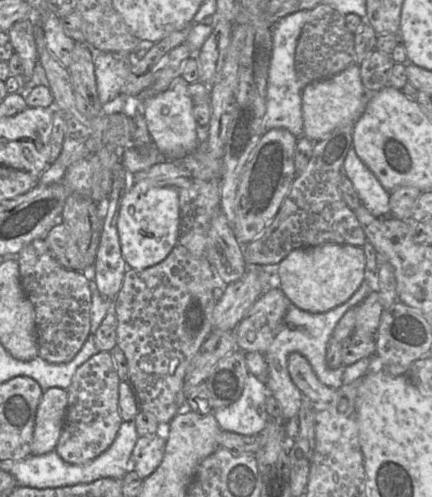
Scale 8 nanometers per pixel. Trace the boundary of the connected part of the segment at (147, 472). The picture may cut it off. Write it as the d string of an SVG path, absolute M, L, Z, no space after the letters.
M164 433L139 437L131 457L131 469L143 479L150 476L160 465L165 451Z

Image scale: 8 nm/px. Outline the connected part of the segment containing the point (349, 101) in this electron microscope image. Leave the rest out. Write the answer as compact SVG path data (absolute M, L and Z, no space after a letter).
M352 64L334 76L311 82L302 89L303 135L313 141L323 139L338 126L355 124L368 102L359 64Z

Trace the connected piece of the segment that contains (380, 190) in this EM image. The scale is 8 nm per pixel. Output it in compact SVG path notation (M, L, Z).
M351 148L343 163L344 174L352 182L362 205L375 217L390 214L390 193L381 185L374 173Z

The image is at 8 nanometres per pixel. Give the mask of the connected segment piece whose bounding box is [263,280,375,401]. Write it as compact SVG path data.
M364 280L346 303L324 313L310 313L301 310L295 305L289 307L284 317L282 329L275 336L267 351L263 353L268 365L268 375L265 384L271 395L277 400L286 399L288 401L296 399L289 398L291 396L299 396L300 399L305 397L293 382L288 370L288 356L292 352L302 354L310 363L320 382L334 389L339 389L344 385L361 379L375 366L373 358L363 358L351 365L341 365L338 369L330 369L326 362L327 344L339 320L350 308L360 304L371 291L373 291L373 288L369 281Z

